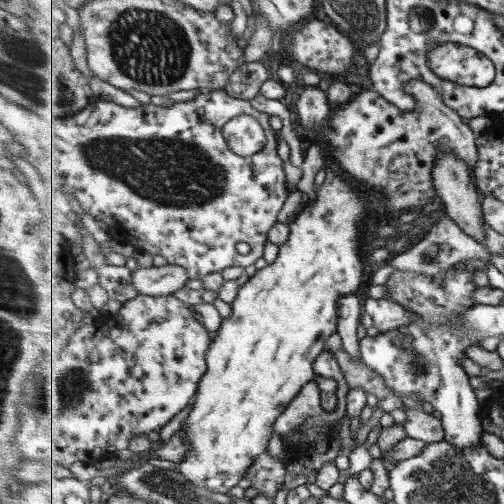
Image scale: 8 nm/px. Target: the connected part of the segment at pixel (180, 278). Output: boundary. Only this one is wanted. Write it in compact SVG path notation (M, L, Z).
M167 263L160 267L138 267L133 272L133 285L138 293L151 296L171 296L189 282L187 268Z

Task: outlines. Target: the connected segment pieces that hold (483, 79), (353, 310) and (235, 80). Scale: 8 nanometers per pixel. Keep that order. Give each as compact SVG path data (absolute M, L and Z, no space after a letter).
M461 43L429 49L428 64L440 78L464 86L485 88L496 78L494 63L475 47Z
M349 294L339 300L339 322L337 322L337 333L342 337L343 349L347 350L351 358L359 360L361 357L359 341L359 324L364 312L364 304L361 304L359 294Z
M258 62L242 64L233 72L229 78L230 84L227 84L223 90L241 100L251 100L259 93L262 84L269 79L265 68Z

